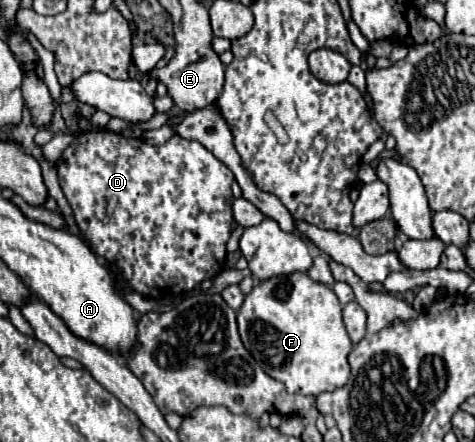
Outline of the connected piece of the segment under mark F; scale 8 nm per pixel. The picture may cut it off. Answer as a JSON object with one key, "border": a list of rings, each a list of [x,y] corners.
{"border":[[[293,273],[261,281],[237,313],[245,349],[261,369],[281,381],[289,393],[321,395],[343,387],[349,379],[347,357],[353,343],[341,319],[341,305],[331,287],[315,283],[307,273]]]}

